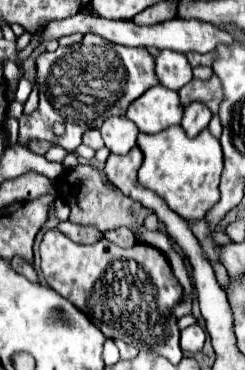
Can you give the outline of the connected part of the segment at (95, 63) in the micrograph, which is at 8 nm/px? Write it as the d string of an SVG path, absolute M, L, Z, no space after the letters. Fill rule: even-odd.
M86 34L82 42L56 52L42 52L36 58L36 82L40 84L40 104L28 116L22 114L18 144L26 146L32 140L48 140L74 152L82 142L82 134L90 128L100 128L108 116L124 116L126 108L140 98L148 88L158 84L154 58L146 48L128 48L112 44L96 34ZM52 122L66 124L62 138L52 136Z

